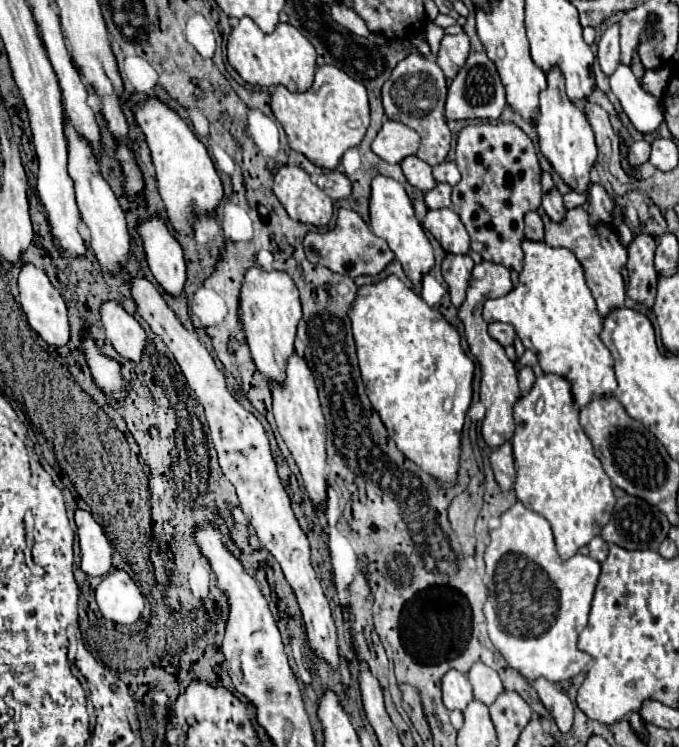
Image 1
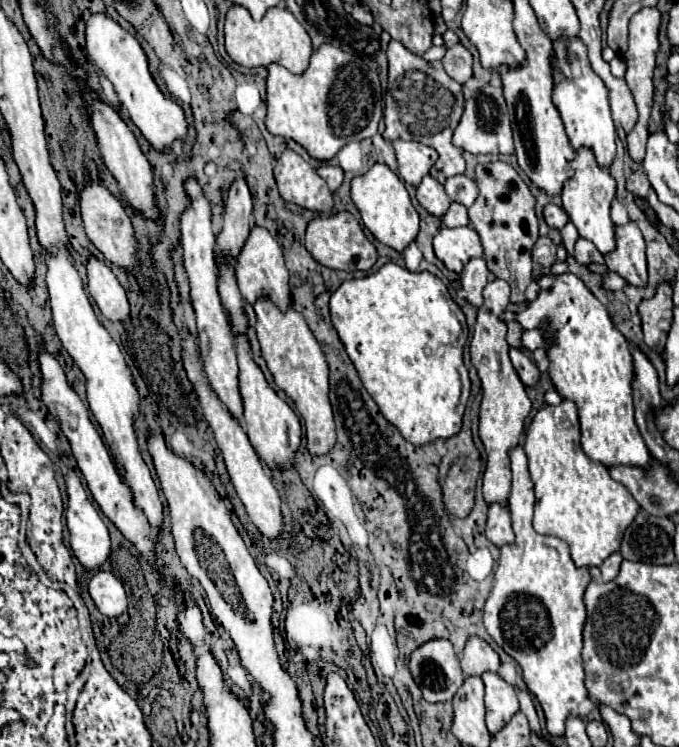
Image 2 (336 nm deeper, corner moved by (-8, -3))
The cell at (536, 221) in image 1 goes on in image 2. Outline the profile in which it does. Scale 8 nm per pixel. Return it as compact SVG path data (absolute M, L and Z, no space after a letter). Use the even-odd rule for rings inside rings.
M539 237L533 247L533 263L549 269L555 263L555 255L557 255L557 245L549 237Z

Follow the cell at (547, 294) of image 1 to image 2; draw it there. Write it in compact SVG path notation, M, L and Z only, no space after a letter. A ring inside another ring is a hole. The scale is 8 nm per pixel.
M563 273L559 277L555 275L543 275L539 279L541 293L539 297L529 303L527 311L523 313L503 313L503 321L519 321L523 329L535 329L541 321L549 321L547 331L547 355L549 355L549 375L557 389L557 393L563 399L569 399L579 409L579 421L581 421L581 447L585 455L601 465L617 467L617 465L629 465L639 469L649 469L653 463L653 457L649 449L645 447L645 441L637 429L635 423L635 409L633 409L633 355L629 341L613 327L611 317L607 309L599 303L599 299L583 285L583 281L571 273Z

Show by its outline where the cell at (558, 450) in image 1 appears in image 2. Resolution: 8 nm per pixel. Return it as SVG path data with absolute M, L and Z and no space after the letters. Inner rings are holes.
M573 401L545 405L527 429L525 453L537 497L535 531L567 541L577 567L599 567L611 553L619 551L623 533L641 507L625 485L613 481L601 463L591 461L583 453L579 445L577 405Z

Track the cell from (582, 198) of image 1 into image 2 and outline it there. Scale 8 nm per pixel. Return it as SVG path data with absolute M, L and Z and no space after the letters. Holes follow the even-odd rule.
M547 203L543 207L543 219L551 229L561 229L569 221L567 213L557 203Z

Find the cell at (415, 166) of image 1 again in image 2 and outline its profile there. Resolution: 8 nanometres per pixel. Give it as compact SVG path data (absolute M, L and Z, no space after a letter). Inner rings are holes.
M427 175L427 177L419 183L419 187L417 187L417 201L419 201L419 205L421 205L423 209L427 209L427 211L429 211L431 215L435 215L435 217L443 217L445 211L447 211L449 205L451 205L451 199L449 199L449 195L445 193L443 185L441 185L437 179L433 179L431 175Z

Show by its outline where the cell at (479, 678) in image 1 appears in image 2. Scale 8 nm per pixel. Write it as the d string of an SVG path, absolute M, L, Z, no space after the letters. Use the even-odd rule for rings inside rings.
M469 637L461 655L461 669L465 675L481 675L499 669L497 651L481 637Z

